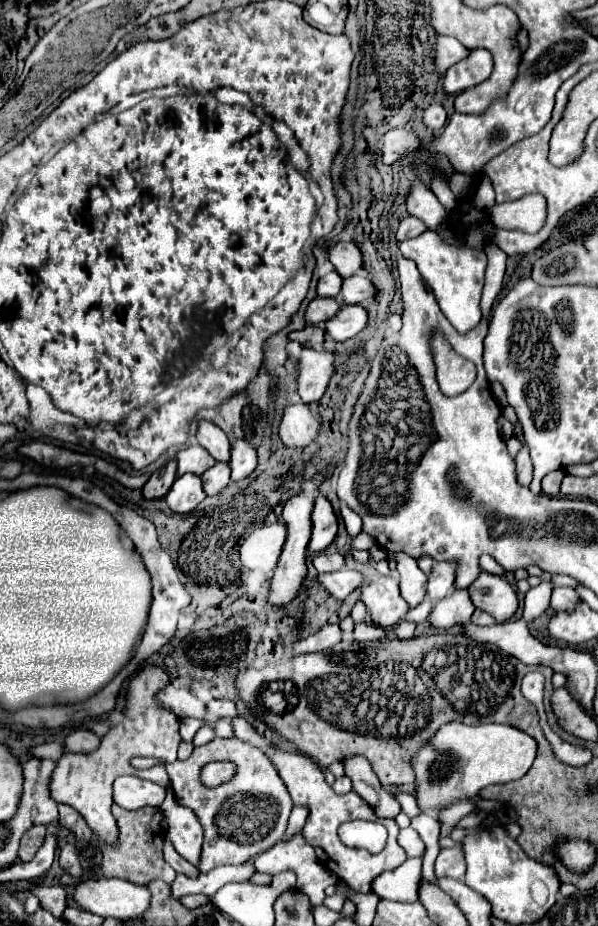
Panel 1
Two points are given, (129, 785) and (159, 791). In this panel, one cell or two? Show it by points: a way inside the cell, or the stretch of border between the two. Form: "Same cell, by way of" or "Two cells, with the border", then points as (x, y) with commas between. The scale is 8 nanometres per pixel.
Same cell, by way of (146, 792)

